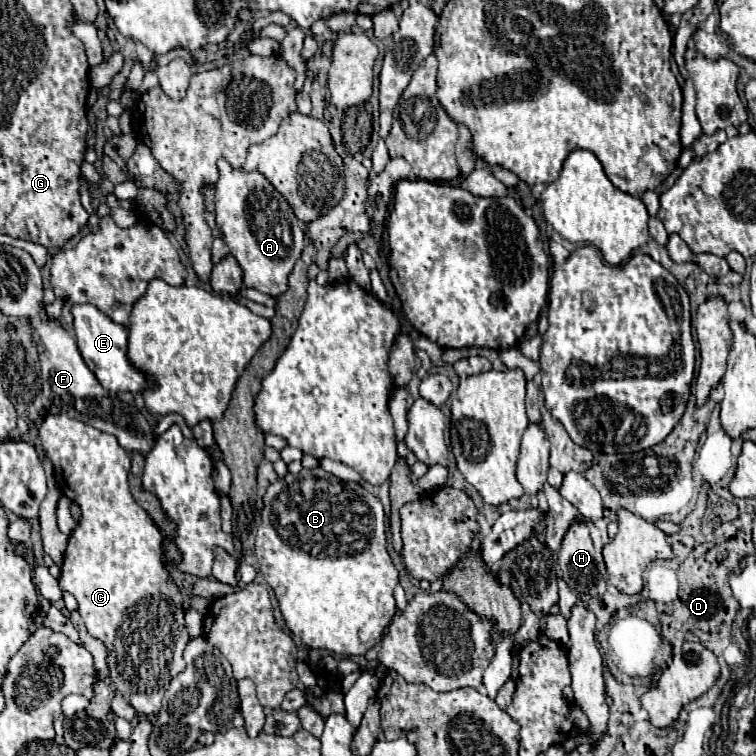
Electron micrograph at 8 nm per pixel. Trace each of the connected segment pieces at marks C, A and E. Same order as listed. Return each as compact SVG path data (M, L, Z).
M66 413L48 415L40 425L40 439L46 457L54 465L54 477L60 491L82 509L82 519L74 529L68 549L64 553L64 565L60 575L60 587L70 591L78 601L78 613L82 615L88 633L106 643L110 679L122 697L142 717L158 715L162 697L170 679L184 671L186 663L182 651L190 639L184 623L182 595L162 563L160 541L162 535L148 513L132 499L128 489L130 455L120 447L114 435L102 433L82 421L70 419Z
M220 159L218 161L218 171L220 179L216 183L216 225L222 231L222 239L230 249L230 255L240 263L244 271L244 285L254 287L260 293L278 297L286 291L288 287L288 275L298 261L302 247L304 247L304 229L302 223L296 219L292 207L288 201L272 187L272 183L260 173L260 171L244 171L244 169L234 169L228 161Z
M74 305L72 317L74 317L72 327L74 327L78 351L102 387L106 387L108 391L130 391L134 395L148 387L146 375L142 375L138 369L134 369L126 357L128 333L126 333L124 325L114 323L108 315L104 315L102 311L98 311L92 305Z

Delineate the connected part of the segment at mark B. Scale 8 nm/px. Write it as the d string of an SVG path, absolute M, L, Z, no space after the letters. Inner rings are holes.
M320 467L316 469L302 469L298 475L286 475L284 479L278 479L276 483L272 483L264 495L264 509L262 509L262 523L258 527L258 533L256 533L256 557L258 557L258 563L260 563L260 573L266 577L268 585L272 587L276 599L278 599L278 605L280 605L280 611L282 611L282 617L286 621L286 627L302 639L304 645L312 647L312 649L326 649L326 651L332 651L336 655L346 655L346 657L352 657L352 655L364 655L368 649L372 649L378 639L382 637L384 629L388 627L390 619L394 617L396 613L396 601L394 601L394 587L398 585L398 571L388 555L388 549L386 549L386 529L384 529L384 507L380 503L378 497L374 497L370 491L366 491L360 483L354 483L354 481L342 481L326 471L322 471Z

